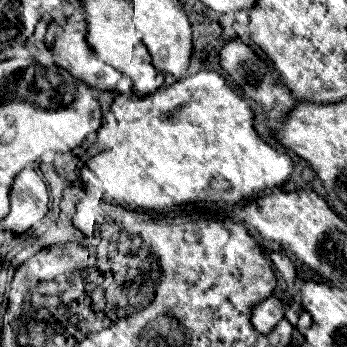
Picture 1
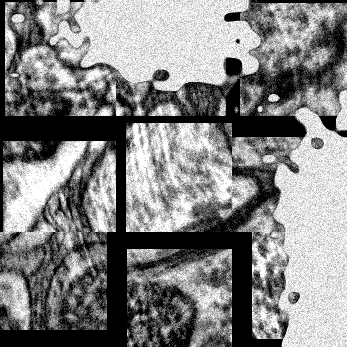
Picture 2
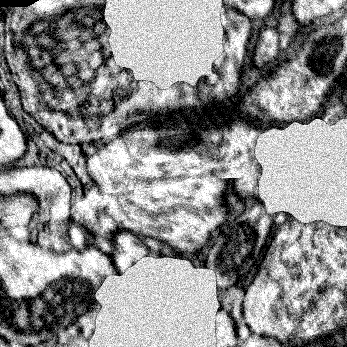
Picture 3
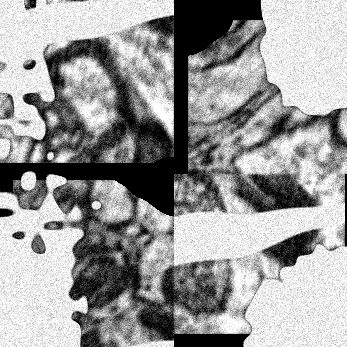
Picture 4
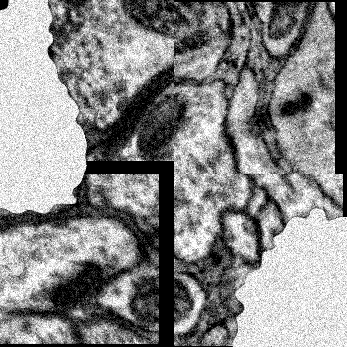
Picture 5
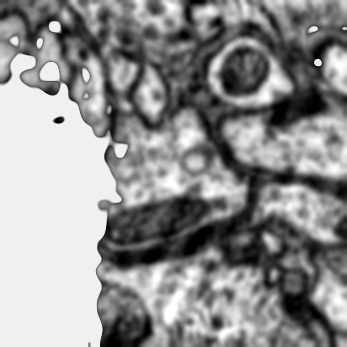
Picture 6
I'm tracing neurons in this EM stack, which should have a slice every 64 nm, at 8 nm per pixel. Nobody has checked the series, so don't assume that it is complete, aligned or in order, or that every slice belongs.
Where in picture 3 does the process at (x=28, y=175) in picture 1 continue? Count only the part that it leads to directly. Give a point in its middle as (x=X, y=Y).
(x=54, y=191)

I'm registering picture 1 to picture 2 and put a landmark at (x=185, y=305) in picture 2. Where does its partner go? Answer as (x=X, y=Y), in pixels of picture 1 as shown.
(x=150, y=272)

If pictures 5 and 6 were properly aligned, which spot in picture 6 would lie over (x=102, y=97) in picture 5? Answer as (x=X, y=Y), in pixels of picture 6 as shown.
(x=206, y=277)

